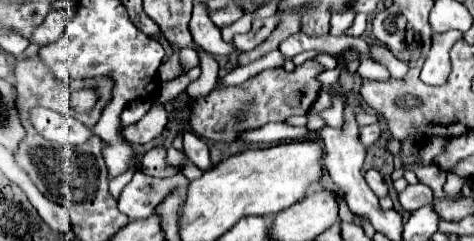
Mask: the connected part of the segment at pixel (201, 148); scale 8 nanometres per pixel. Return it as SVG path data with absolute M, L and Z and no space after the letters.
M184 132L184 152L186 152L188 160L192 164L196 164L200 170L208 170L212 166L206 142L192 132Z

